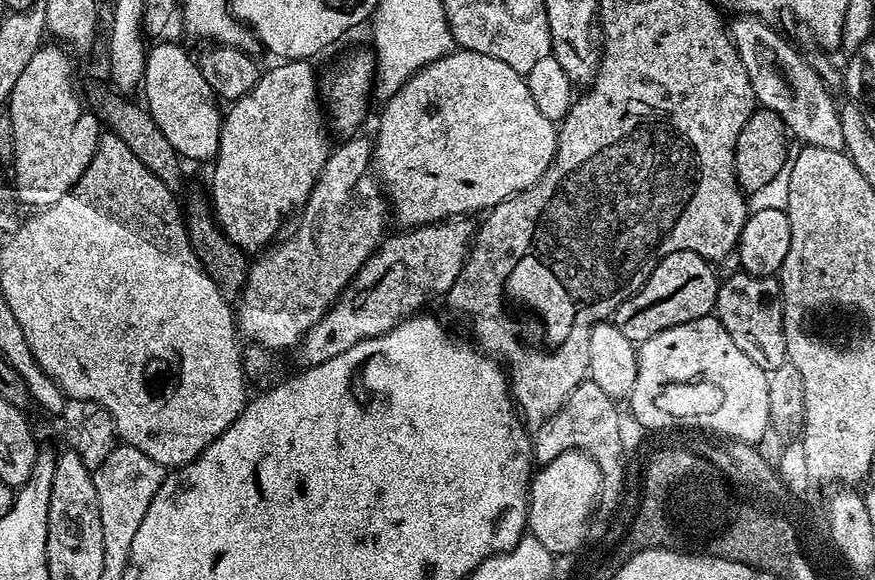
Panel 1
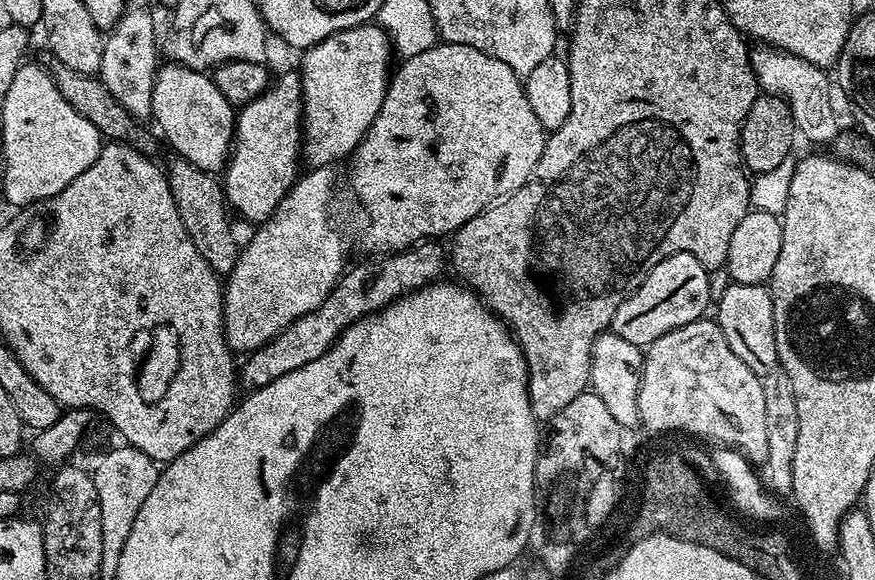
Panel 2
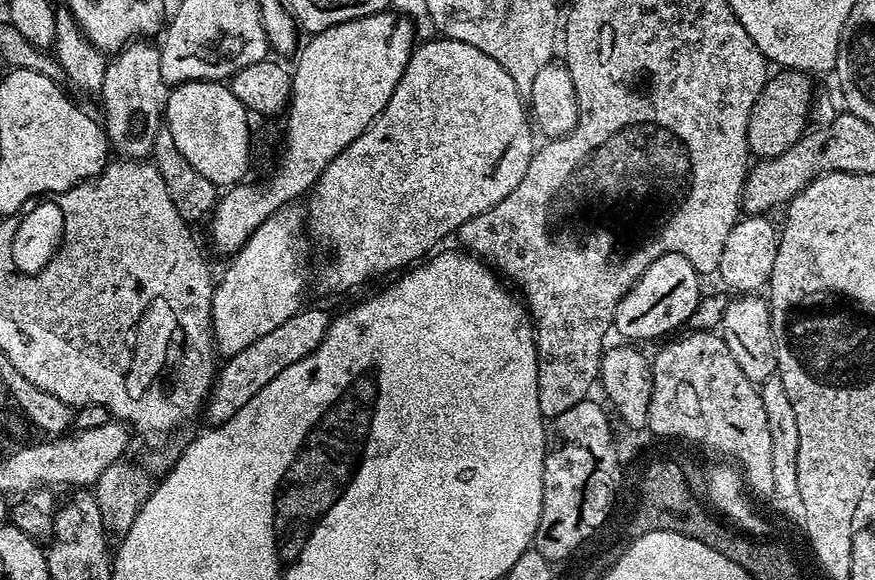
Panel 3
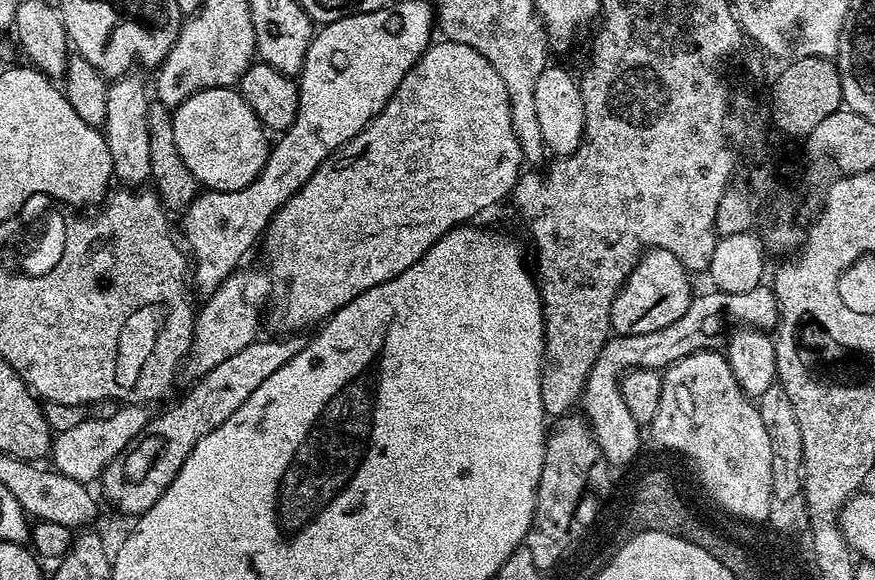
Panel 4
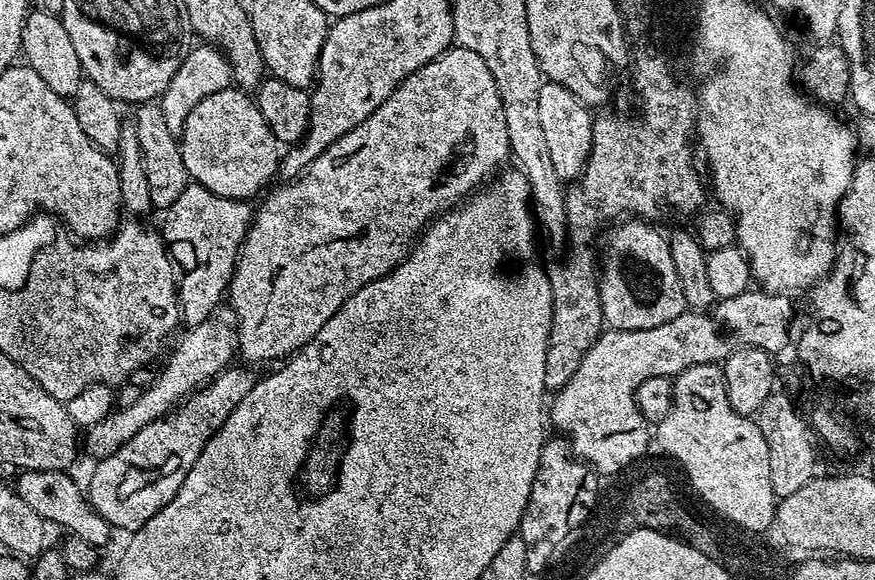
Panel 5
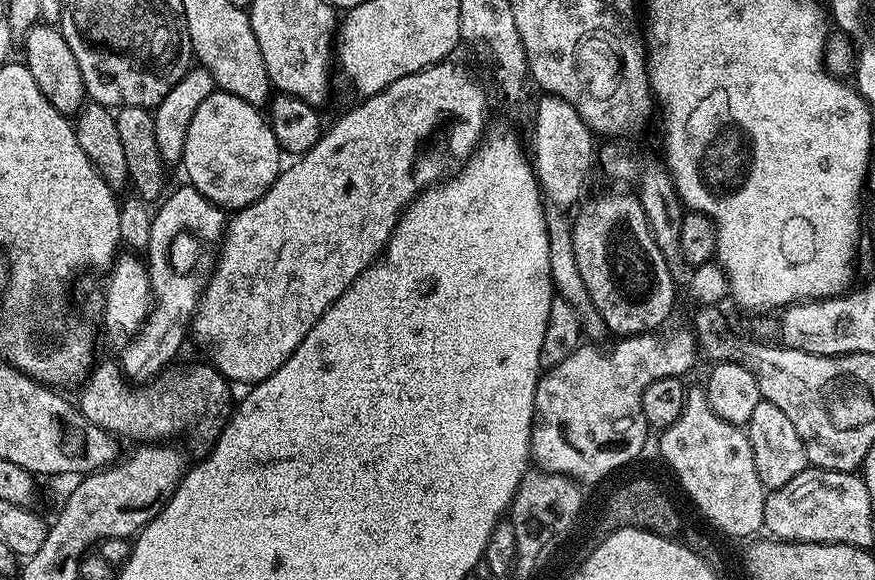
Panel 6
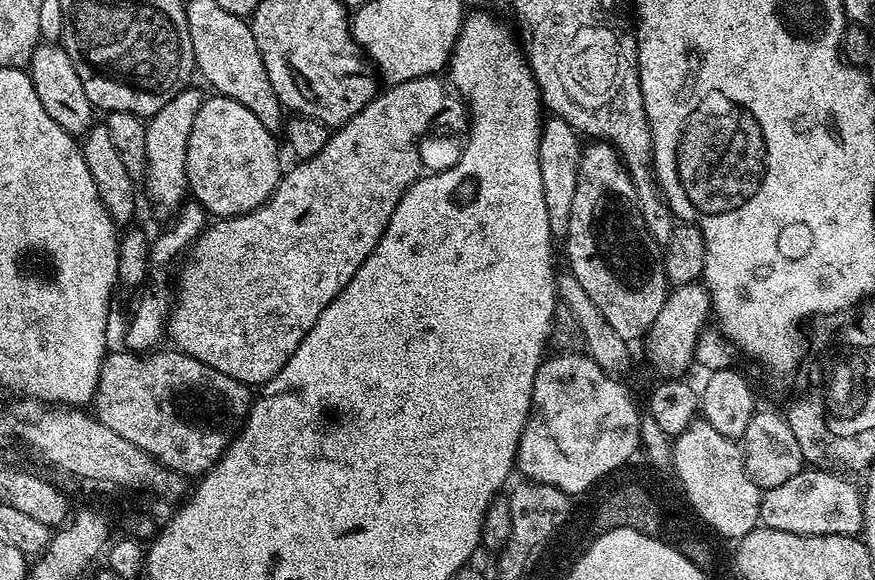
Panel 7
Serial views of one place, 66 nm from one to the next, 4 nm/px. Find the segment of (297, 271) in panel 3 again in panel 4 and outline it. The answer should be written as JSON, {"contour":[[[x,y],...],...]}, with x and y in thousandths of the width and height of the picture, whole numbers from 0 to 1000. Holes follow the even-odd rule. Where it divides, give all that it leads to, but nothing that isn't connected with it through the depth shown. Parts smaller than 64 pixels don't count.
{"contour":[[[271,466],[249,493],[249,500],[243,510],[237,512],[232,519],[233,526],[227,526],[224,540],[224,560],[219,571],[219,595],[213,616],[213,641],[219,652],[234,648],[245,631],[253,624],[258,624],[258,617],[272,610],[272,603],[281,603],[289,586],[294,584],[299,559],[299,538],[297,529],[303,529],[304,512],[309,497],[303,478],[296,476],[293,469],[279,469]]]}

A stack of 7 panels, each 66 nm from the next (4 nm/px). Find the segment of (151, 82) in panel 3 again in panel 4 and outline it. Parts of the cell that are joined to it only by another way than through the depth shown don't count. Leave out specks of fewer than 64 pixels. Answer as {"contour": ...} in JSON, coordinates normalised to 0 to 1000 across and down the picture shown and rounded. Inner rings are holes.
{"contour":[[[147,128],[129,136],[123,147],[121,169],[121,203],[117,216],[119,243],[126,259],[128,300],[142,321],[165,321],[170,316],[171,293],[171,217],[169,216],[169,183],[171,152]]]}

